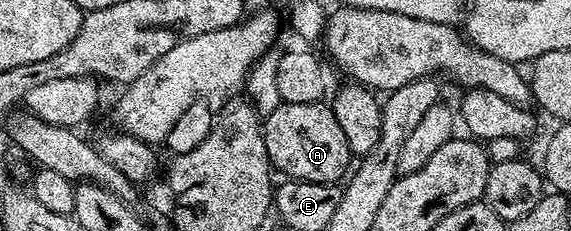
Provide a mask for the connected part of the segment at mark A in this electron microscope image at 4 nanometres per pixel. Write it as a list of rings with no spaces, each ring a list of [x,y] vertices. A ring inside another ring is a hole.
[[[281,103],[269,117],[263,118],[262,132],[272,168],[279,172],[281,169],[285,178],[330,185],[349,172],[348,160],[353,160],[354,155],[346,143],[346,134],[338,127],[338,119],[334,119],[331,104]]]

